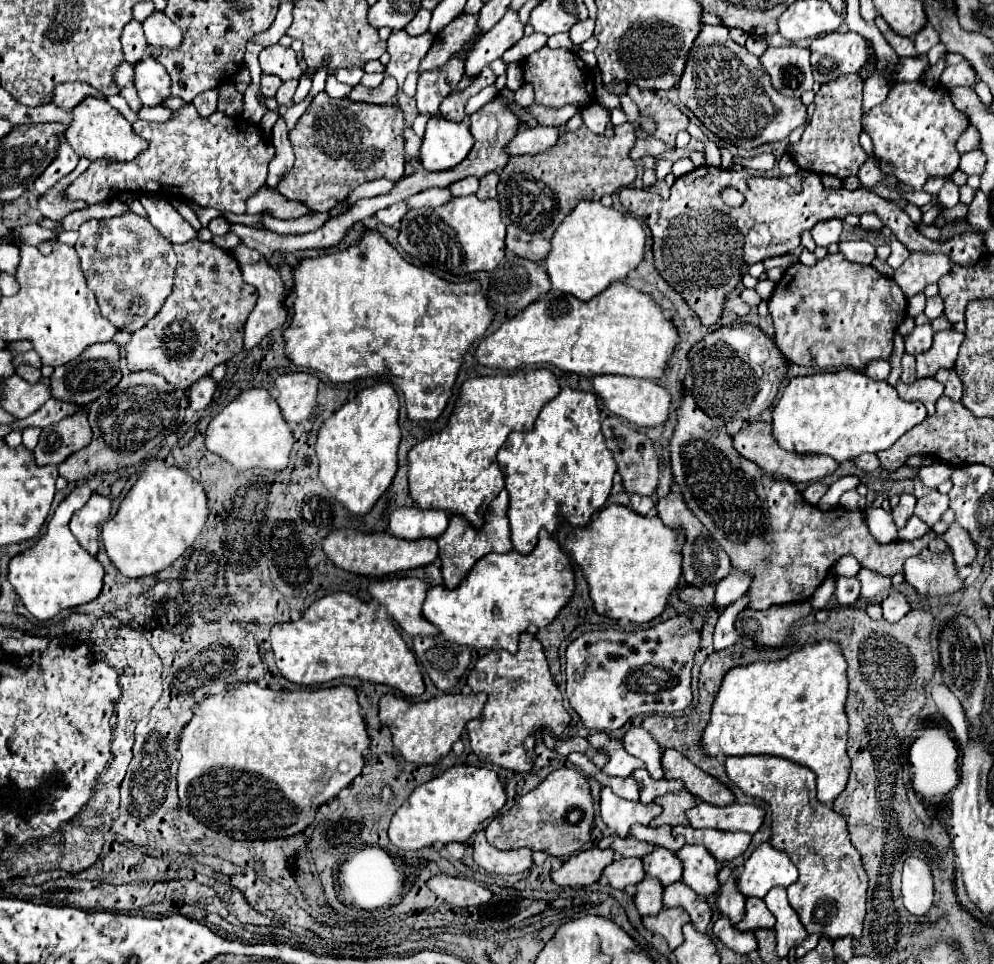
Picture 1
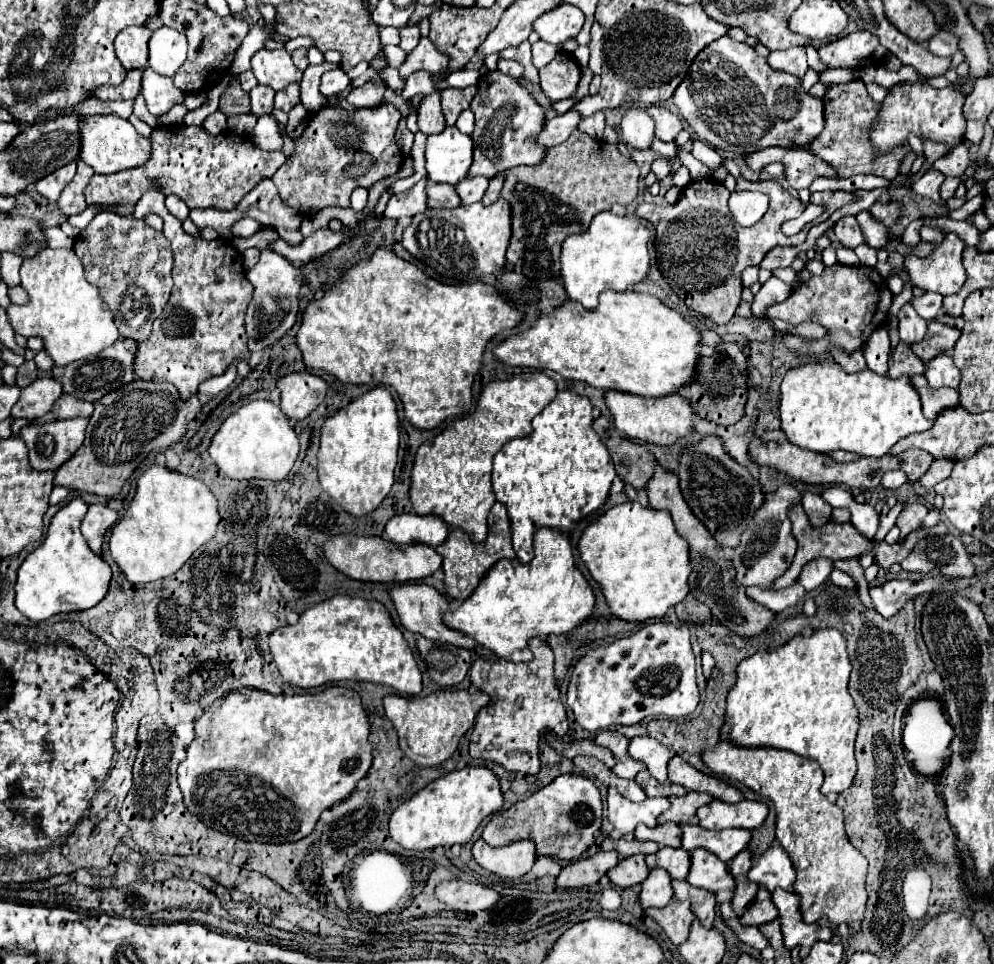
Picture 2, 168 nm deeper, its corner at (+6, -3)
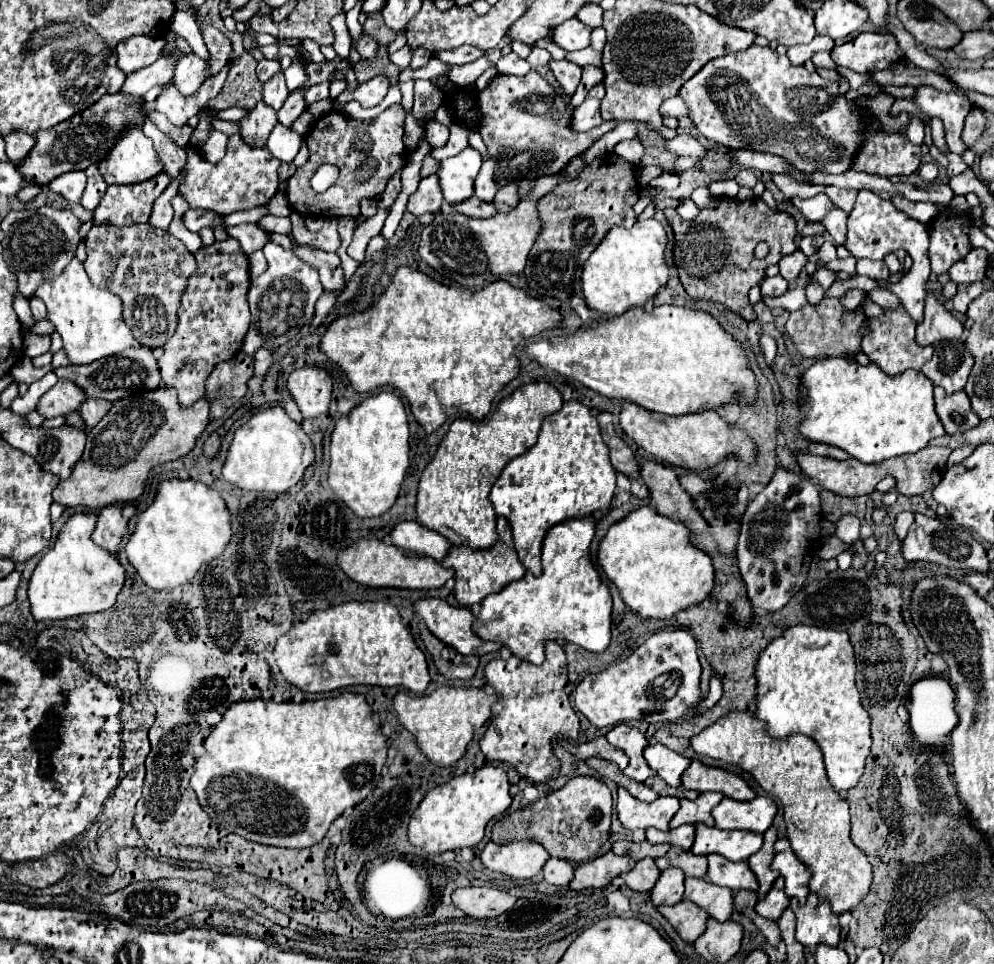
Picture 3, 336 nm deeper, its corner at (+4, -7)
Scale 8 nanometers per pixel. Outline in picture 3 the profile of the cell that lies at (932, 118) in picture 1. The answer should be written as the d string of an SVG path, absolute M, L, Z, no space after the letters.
M921 86L921 88L917 88L915 104L923 112L927 112L931 118L937 116L943 120L945 140L947 140L947 148L951 152L963 154L967 150L967 146L961 140L961 132L963 132L965 118L971 110L971 102L965 94L961 94L961 92L947 94L947 92L939 92L937 88Z

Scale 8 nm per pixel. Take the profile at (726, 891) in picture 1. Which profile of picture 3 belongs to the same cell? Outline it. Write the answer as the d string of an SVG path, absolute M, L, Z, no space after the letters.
M771 826L763 836L765 836L763 848L747 860L749 862L749 868L755 872L755 876L759 880L759 892L757 892L759 898L765 896L765 892L771 888L771 884L779 876L777 870L771 870L771 862L773 862L773 856L775 856L773 844L777 840L777 826Z

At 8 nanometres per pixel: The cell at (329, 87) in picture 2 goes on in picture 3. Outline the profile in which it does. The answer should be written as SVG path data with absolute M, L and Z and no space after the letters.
M323 82L323 84L315 84L315 86L309 86L303 94L303 100L307 106L311 106L313 102L317 100L325 100L329 98L329 82Z

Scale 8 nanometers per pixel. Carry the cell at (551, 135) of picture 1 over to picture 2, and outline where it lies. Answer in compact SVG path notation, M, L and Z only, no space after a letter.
M573 110L561 114L561 116L555 116L555 118L551 118L551 120L545 122L545 126L539 132L539 136L537 136L535 142L541 148L553 148L553 146L557 146L557 144L561 144L561 142L565 142L569 138L569 134L577 128L579 120L581 118Z

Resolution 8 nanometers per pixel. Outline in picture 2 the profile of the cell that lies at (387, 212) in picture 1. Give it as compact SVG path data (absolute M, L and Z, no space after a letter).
M421 180L411 190L395 194L389 200L387 210L385 210L383 216L399 220L399 218L405 218L405 216L407 218L415 216L417 212L423 212L425 208L427 208L427 204L425 204L425 180Z

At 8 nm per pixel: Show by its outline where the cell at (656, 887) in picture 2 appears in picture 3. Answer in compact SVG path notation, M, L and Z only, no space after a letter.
M667 868L661 872L655 888L651 890L651 900L655 906L661 904L677 904L683 900L685 892L685 874L681 868Z

